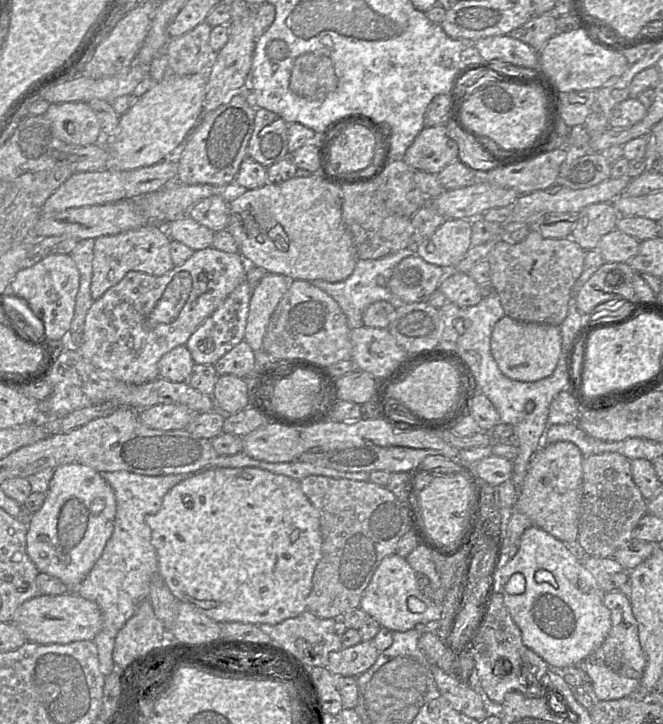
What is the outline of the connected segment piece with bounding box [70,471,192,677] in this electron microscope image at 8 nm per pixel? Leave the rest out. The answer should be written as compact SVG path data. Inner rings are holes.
M129 471L99 473L115 493L114 531L93 568L79 586L70 592L95 602L101 610L102 625L93 641L98 650L99 670L106 677L115 670L112 652L116 636L138 605L148 599L150 581L158 570L158 557L151 543L151 529L145 517L157 513L165 494L192 474L147 476Z

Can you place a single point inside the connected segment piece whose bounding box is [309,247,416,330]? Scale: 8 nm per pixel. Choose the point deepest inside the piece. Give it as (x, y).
(369, 282)

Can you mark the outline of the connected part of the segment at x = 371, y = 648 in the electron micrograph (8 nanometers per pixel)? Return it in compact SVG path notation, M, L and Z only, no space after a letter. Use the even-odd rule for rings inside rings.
M373 641L330 652L327 669L335 676L357 677L373 666L379 651Z

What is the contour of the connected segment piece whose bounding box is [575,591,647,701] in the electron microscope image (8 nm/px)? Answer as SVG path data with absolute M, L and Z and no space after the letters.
M612 591L604 594L603 603L611 613L611 629L609 634L598 649L580 662L579 665L575 665L584 670L590 678L596 701L618 700L636 694L640 688L640 681L647 664L645 653L640 644L638 623L632 612L630 599L620 591Z

